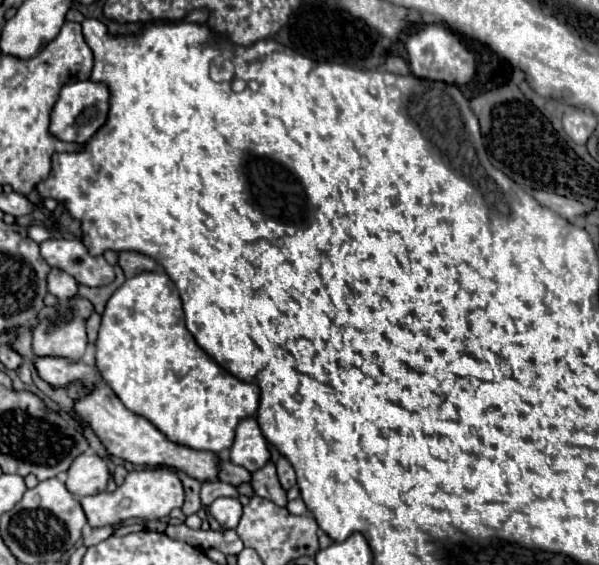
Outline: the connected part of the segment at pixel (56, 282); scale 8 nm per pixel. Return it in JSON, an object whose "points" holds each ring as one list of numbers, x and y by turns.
{"points":[[51,269,49,277,47,277,47,287,49,287,49,293,55,295,57,299,61,299,61,301,63,299,73,299,79,291,77,281,61,269]]}

